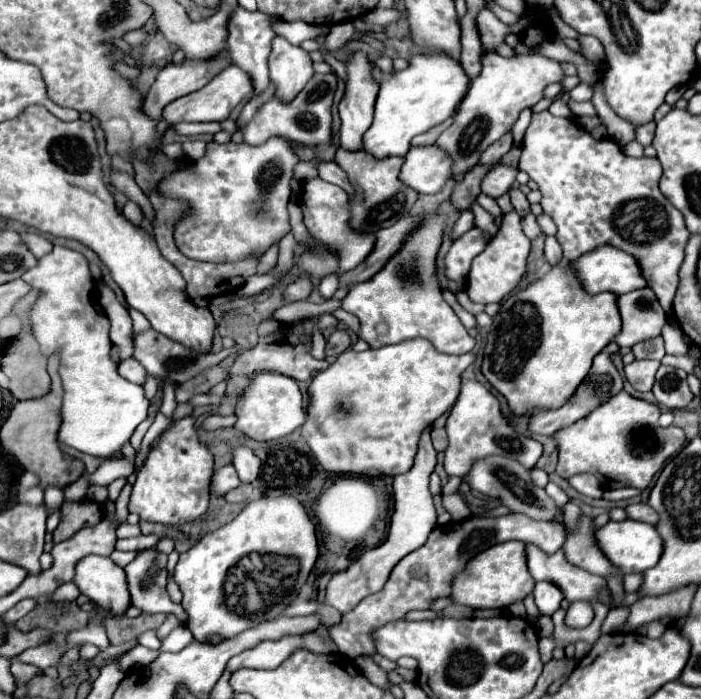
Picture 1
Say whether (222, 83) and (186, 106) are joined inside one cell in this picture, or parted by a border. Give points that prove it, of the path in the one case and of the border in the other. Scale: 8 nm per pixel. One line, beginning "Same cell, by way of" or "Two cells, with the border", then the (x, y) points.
Same cell, by way of (207, 98)

